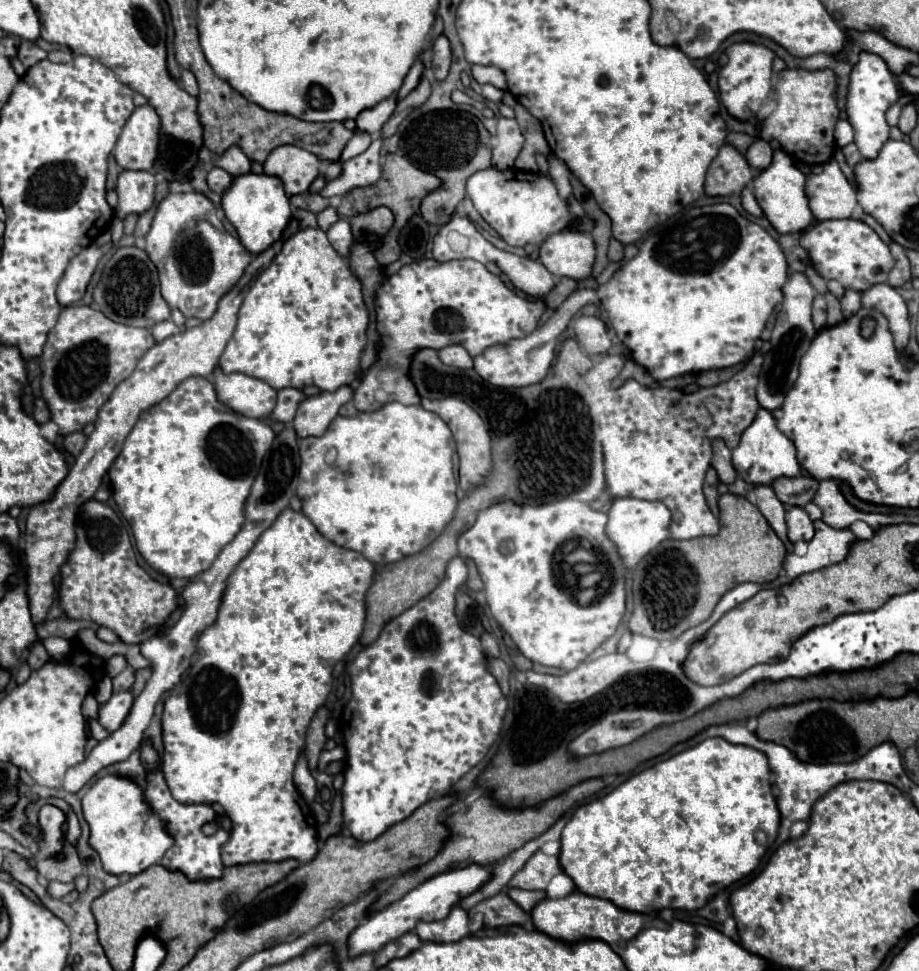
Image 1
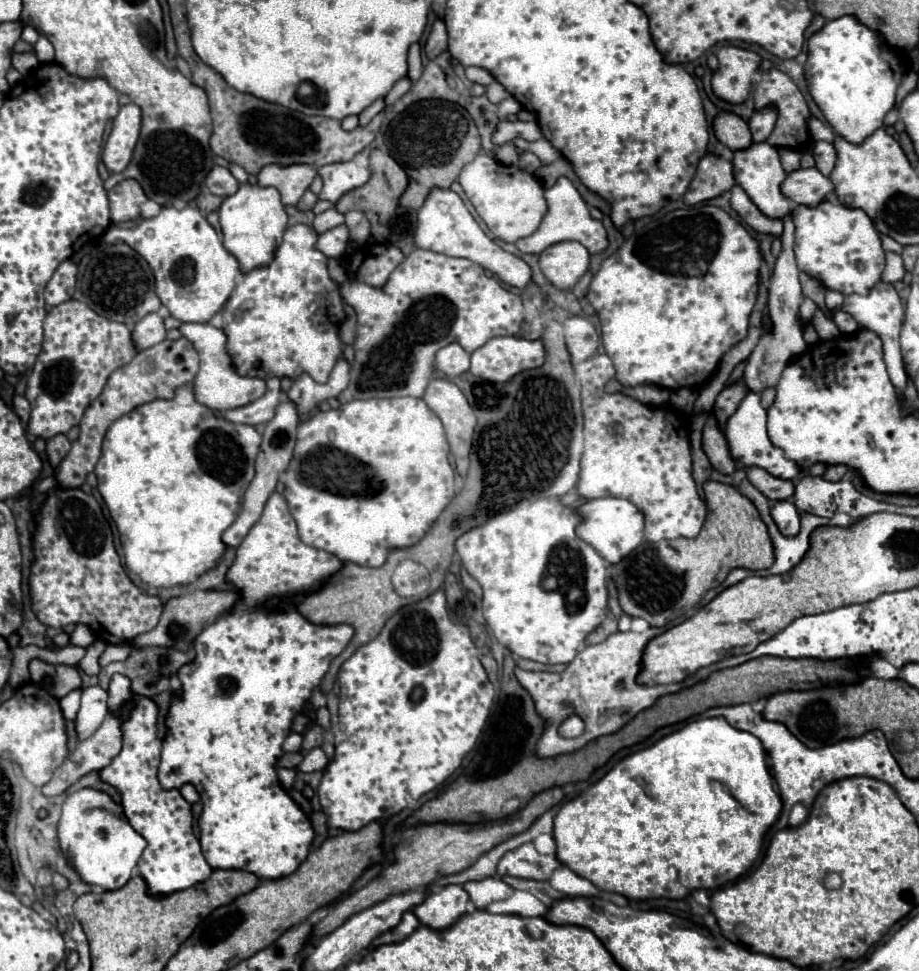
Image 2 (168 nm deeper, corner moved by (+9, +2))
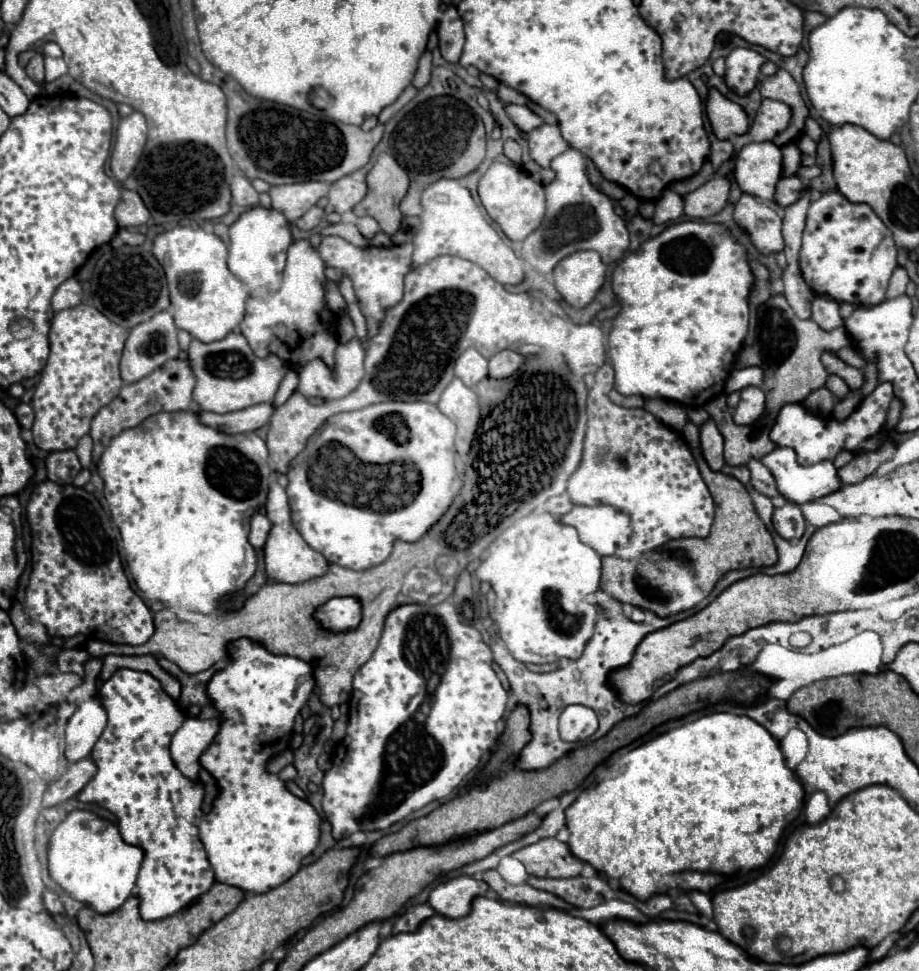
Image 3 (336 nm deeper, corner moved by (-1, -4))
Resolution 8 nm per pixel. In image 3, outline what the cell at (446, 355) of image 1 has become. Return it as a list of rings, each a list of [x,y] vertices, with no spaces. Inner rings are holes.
[[[469,348],[455,360],[455,376],[467,386],[475,386],[487,376],[487,360],[475,348]]]

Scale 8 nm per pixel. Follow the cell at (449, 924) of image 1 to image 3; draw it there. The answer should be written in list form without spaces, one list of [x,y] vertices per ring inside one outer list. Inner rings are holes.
[[[459,876],[445,884],[439,884],[431,892],[429,904],[439,916],[451,916],[451,920],[455,920],[455,916],[467,916],[471,900],[475,900],[475,896],[487,896],[487,890],[489,888],[485,882],[471,876]]]

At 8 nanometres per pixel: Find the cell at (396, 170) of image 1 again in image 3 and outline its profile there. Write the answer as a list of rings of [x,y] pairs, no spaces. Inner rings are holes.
[[[381,154],[367,176],[369,192],[367,196],[353,208],[357,216],[373,216],[381,230],[393,236],[401,226],[401,210],[399,202],[407,194],[409,176],[397,164],[391,154]]]

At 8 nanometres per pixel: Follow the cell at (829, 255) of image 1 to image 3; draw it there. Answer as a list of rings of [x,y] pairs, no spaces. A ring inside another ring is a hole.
[[[827,192],[821,194],[815,202],[811,202],[807,210],[807,226],[803,230],[799,266],[811,290],[827,294],[837,302],[849,302],[855,306],[859,304],[873,306],[885,298],[889,278],[897,268],[897,246],[893,242],[891,230],[879,220],[879,216],[867,204],[853,204],[845,200],[845,196],[839,192]]]

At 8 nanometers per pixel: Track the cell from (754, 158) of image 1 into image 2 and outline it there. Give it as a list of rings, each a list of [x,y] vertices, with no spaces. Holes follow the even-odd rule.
[[[725,110],[719,112],[715,116],[713,132],[715,132],[717,140],[723,142],[725,146],[729,146],[731,150],[743,150],[743,148],[751,146],[751,142],[753,142],[747,122],[743,122],[733,112],[725,112]]]

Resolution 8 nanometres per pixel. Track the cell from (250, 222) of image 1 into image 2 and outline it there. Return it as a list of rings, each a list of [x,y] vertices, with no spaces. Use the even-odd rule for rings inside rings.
[[[241,184],[237,194],[225,198],[225,202],[221,204],[219,224],[223,232],[225,250],[237,258],[241,272],[247,274],[255,268],[271,264],[277,246],[283,240],[283,232],[287,228],[287,214],[275,188]]]

